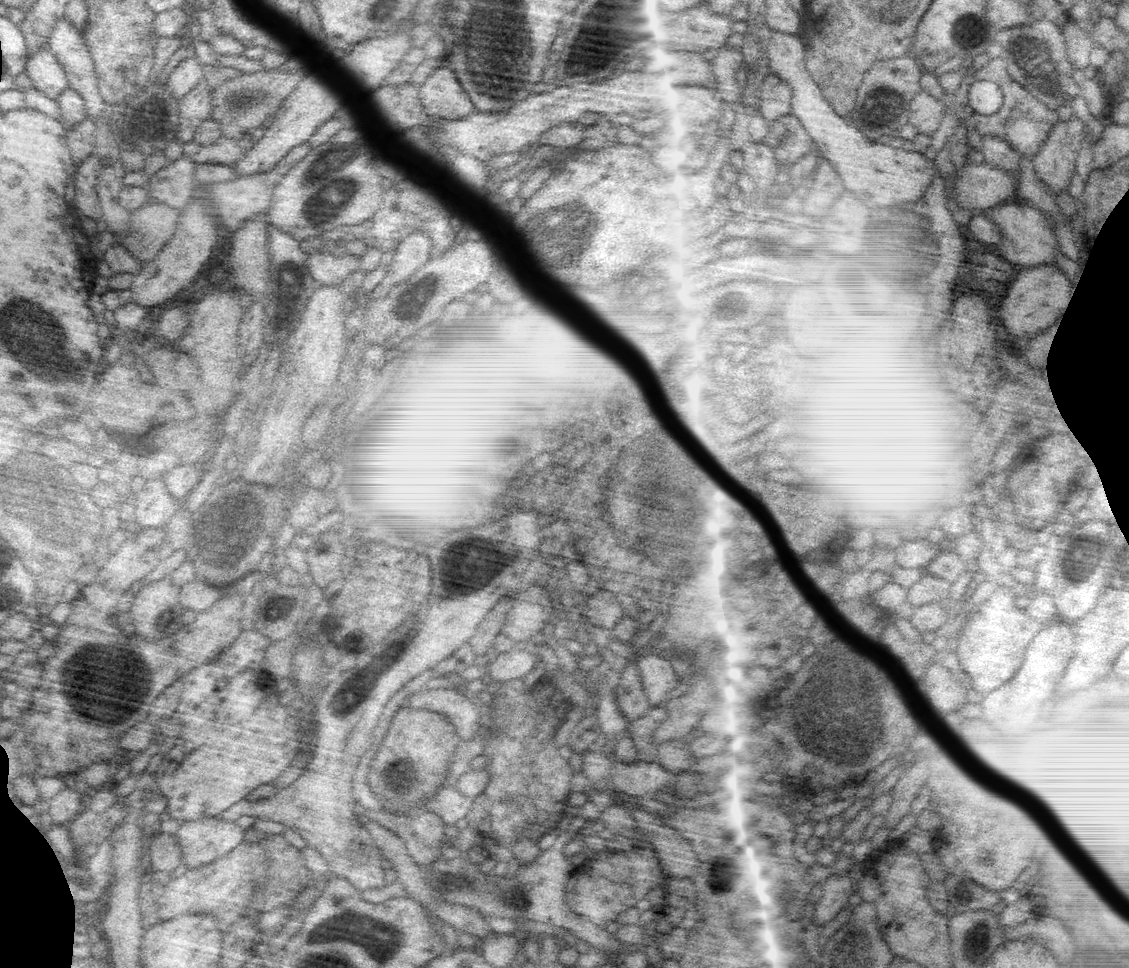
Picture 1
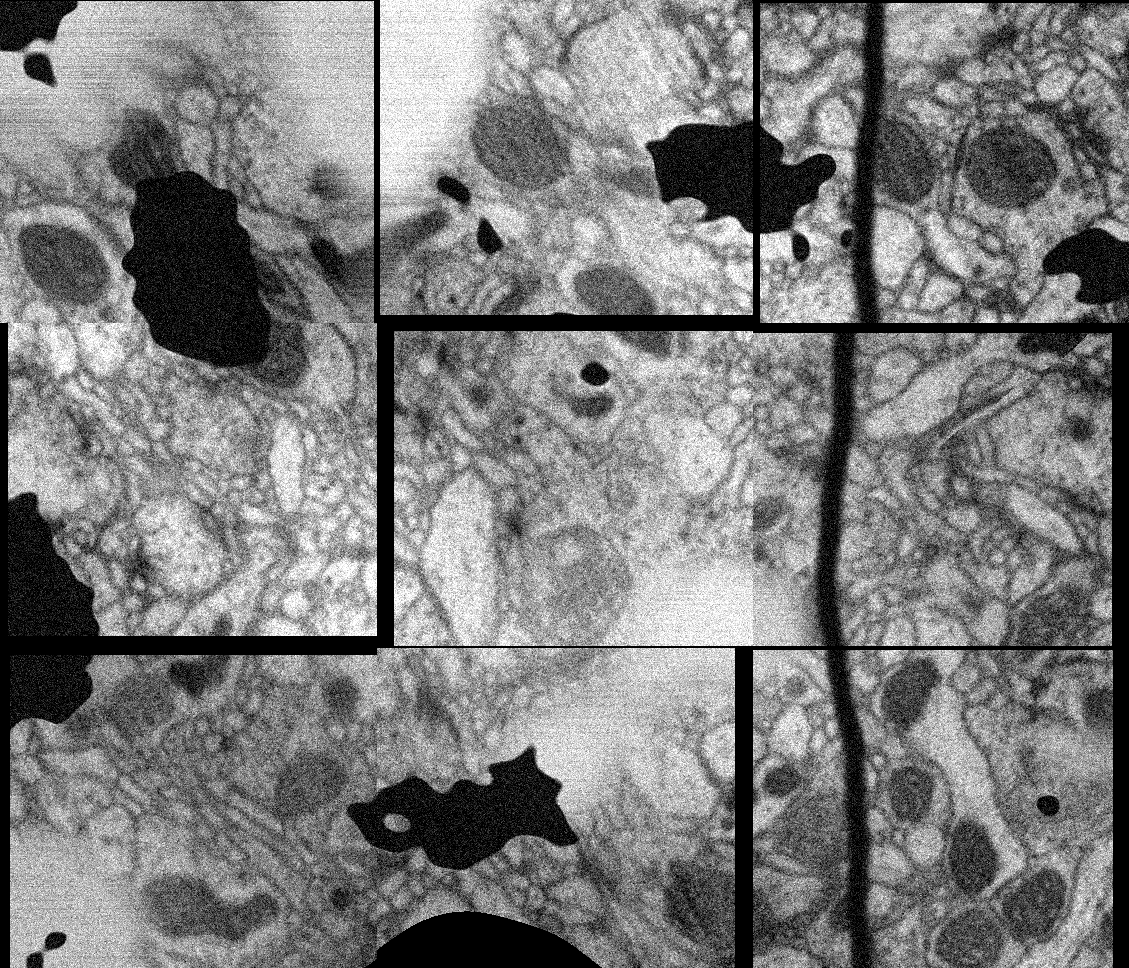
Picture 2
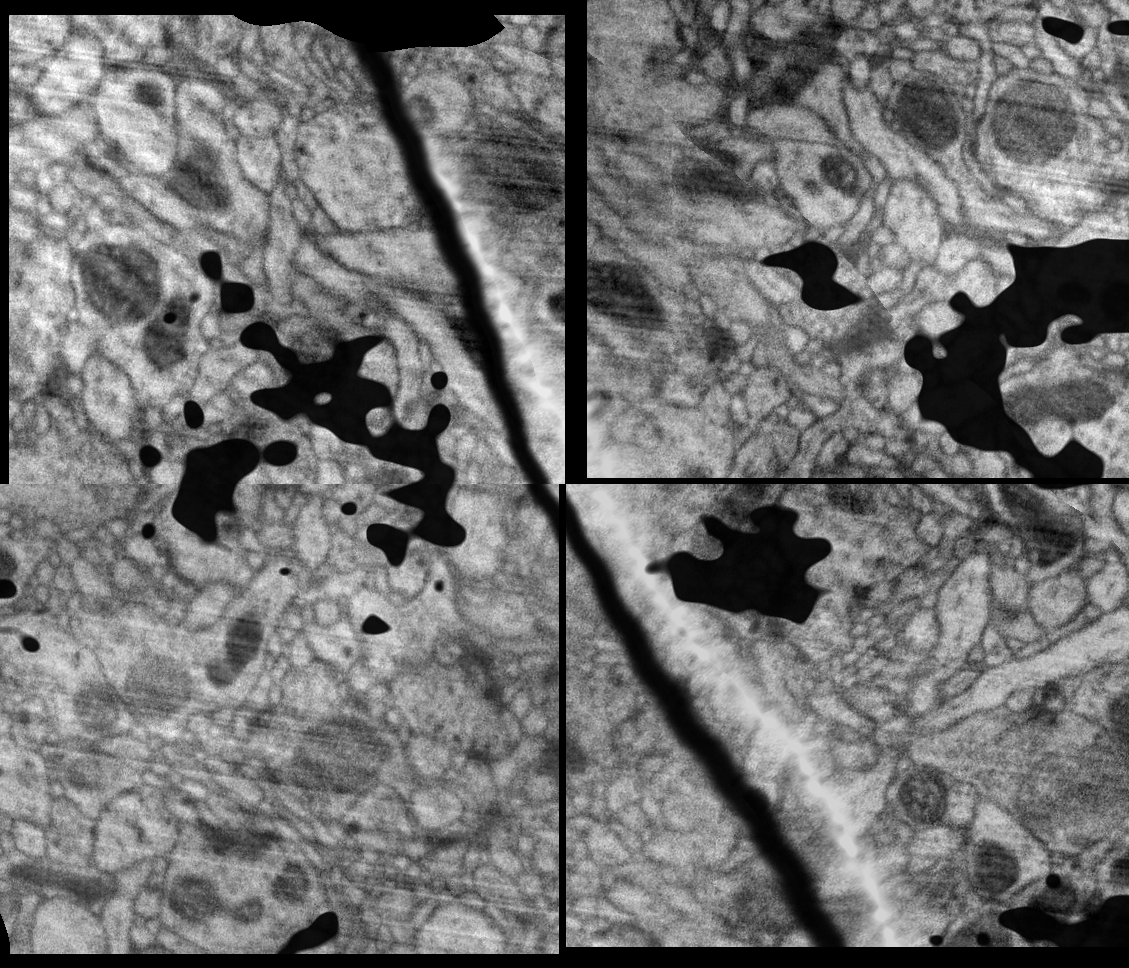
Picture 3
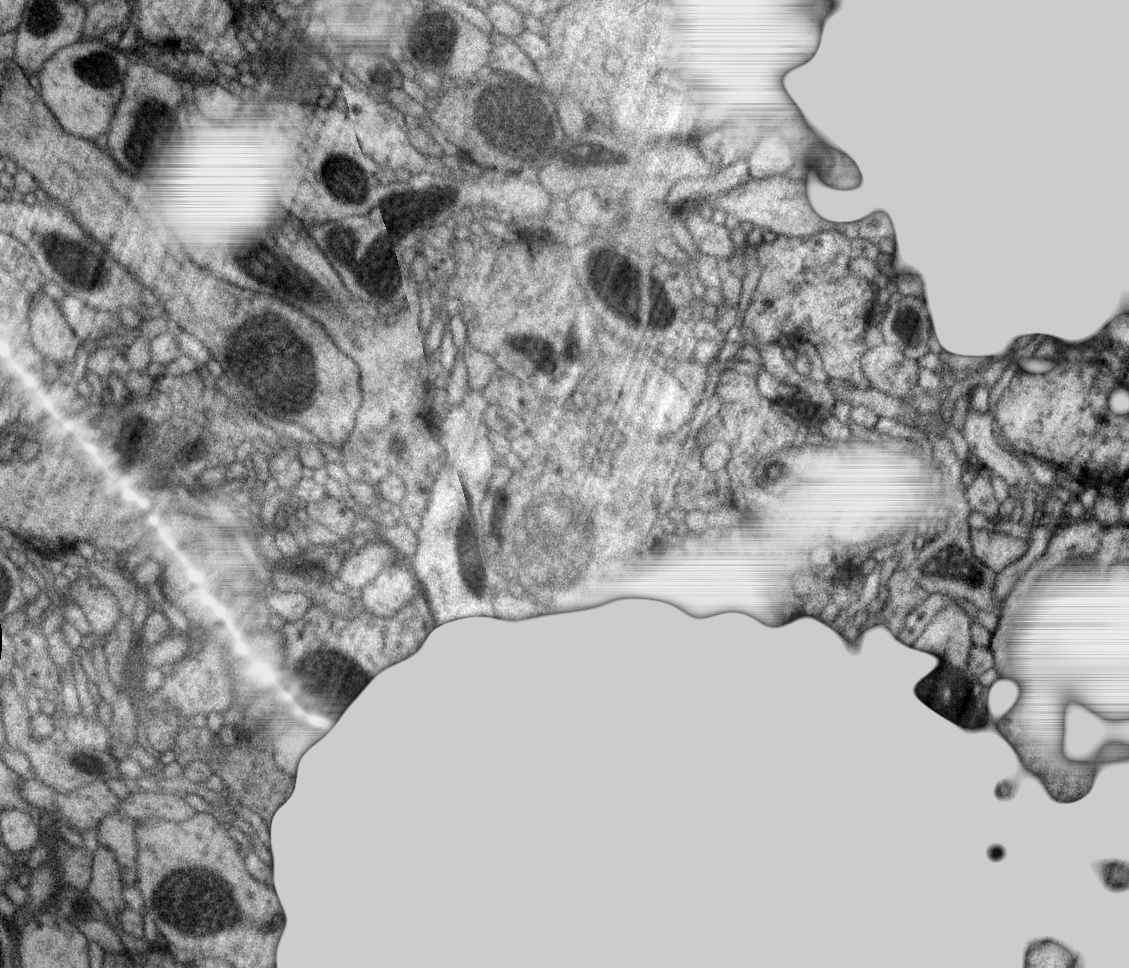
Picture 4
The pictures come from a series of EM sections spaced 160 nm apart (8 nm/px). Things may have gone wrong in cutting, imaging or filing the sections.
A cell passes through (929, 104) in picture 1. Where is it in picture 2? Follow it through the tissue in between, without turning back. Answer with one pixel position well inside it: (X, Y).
(926, 845)

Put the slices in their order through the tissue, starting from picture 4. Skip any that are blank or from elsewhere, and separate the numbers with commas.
4, 2, 3, 1

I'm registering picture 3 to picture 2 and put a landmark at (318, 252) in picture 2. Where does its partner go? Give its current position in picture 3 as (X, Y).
(388, 265)

